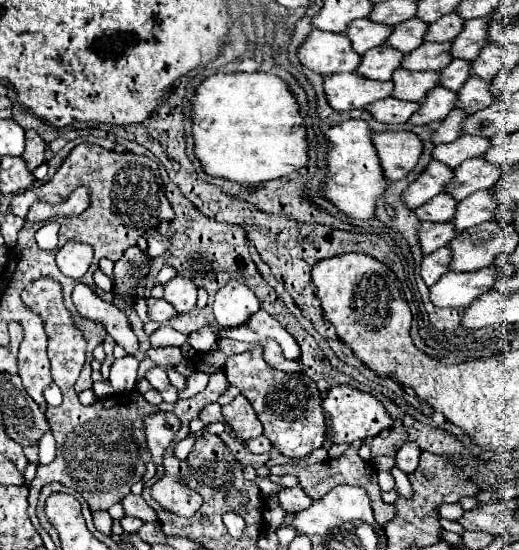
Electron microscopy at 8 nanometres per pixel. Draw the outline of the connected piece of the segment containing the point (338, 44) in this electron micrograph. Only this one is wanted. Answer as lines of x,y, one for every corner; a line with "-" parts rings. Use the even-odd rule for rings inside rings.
319,29
309,31
297,49
297,59
303,67
319,75
355,71
359,65
359,55
355,55
351,43
347,43
347,37
343,37
343,33
323,33

